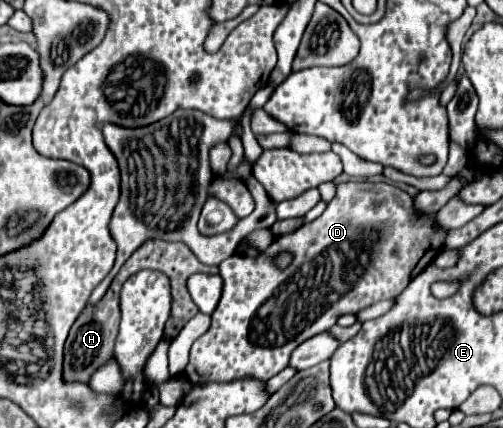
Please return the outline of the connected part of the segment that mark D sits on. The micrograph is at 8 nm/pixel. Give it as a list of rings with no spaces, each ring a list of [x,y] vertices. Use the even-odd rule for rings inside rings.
[[[340,183],[336,187],[336,197],[328,203],[326,211],[312,223],[306,223],[302,225],[298,231],[290,233],[290,235],[282,235],[282,237],[276,237],[272,241],[272,245],[262,251],[262,255],[256,255],[256,257],[248,257],[248,255],[242,255],[242,253],[234,253],[232,257],[228,257],[226,261],[220,263],[220,277],[224,281],[224,291],[222,291],[222,299],[216,307],[216,311],[212,313],[212,325],[210,329],[194,341],[192,345],[192,351],[190,351],[190,363],[186,367],[186,379],[194,385],[202,385],[202,383],[226,383],[226,381],[238,381],[238,379],[244,379],[244,377],[252,377],[252,379],[258,379],[258,381],[268,381],[270,377],[274,377],[276,373],[280,373],[284,367],[288,367],[288,359],[290,359],[290,353],[306,339],[322,333],[322,331],[328,331],[332,325],[336,325],[336,319],[340,315],[346,315],[346,313],[358,313],[360,309],[364,307],[370,307],[382,299],[394,299],[396,295],[400,295],[408,283],[424,269],[430,265],[430,261],[442,251],[444,247],[444,239],[446,239],[446,233],[448,229],[442,227],[436,219],[436,213],[432,215],[418,215],[416,209],[414,209],[414,203],[412,203],[412,197],[394,187],[394,185],[388,185],[388,183]],[[280,253],[290,253],[292,255],[292,261],[288,267],[280,269],[276,267],[276,255]]]

